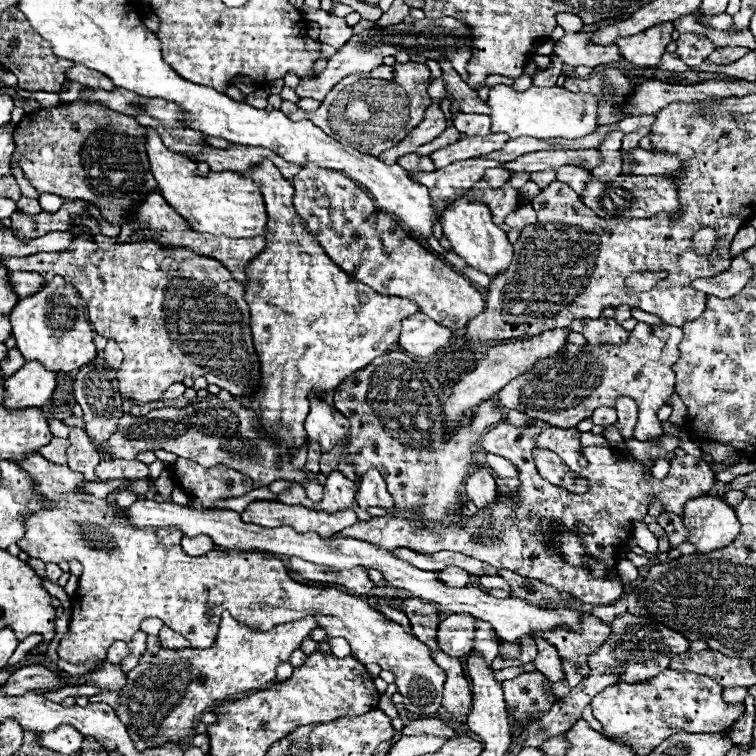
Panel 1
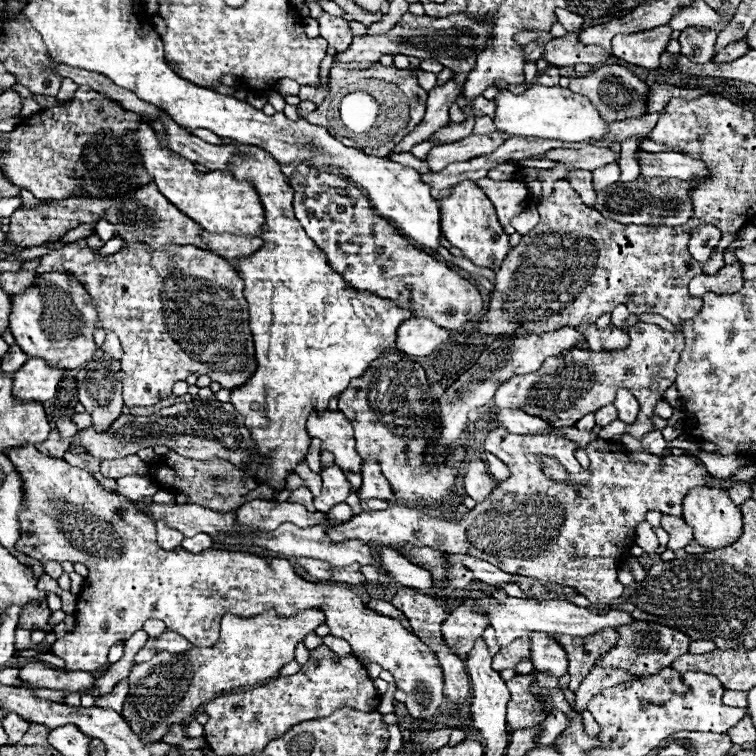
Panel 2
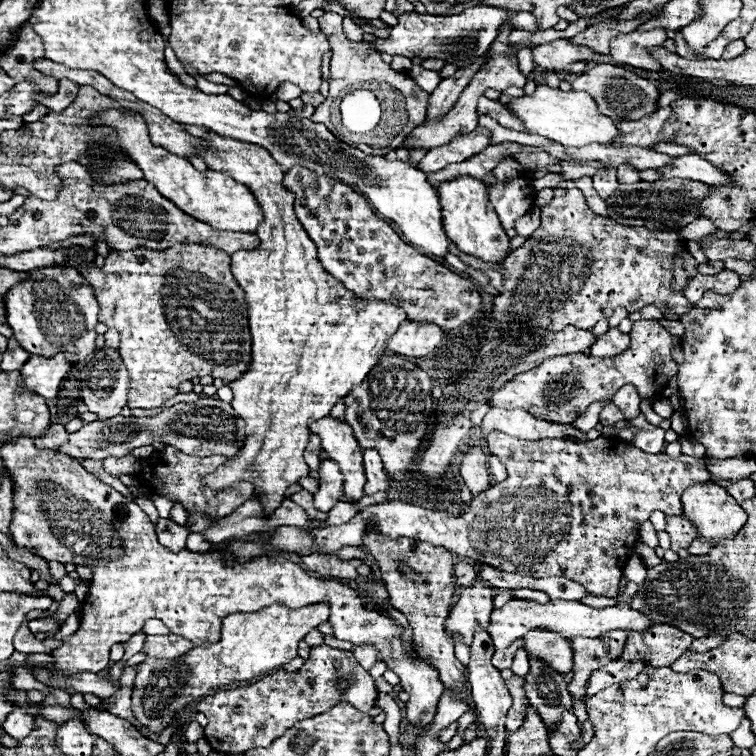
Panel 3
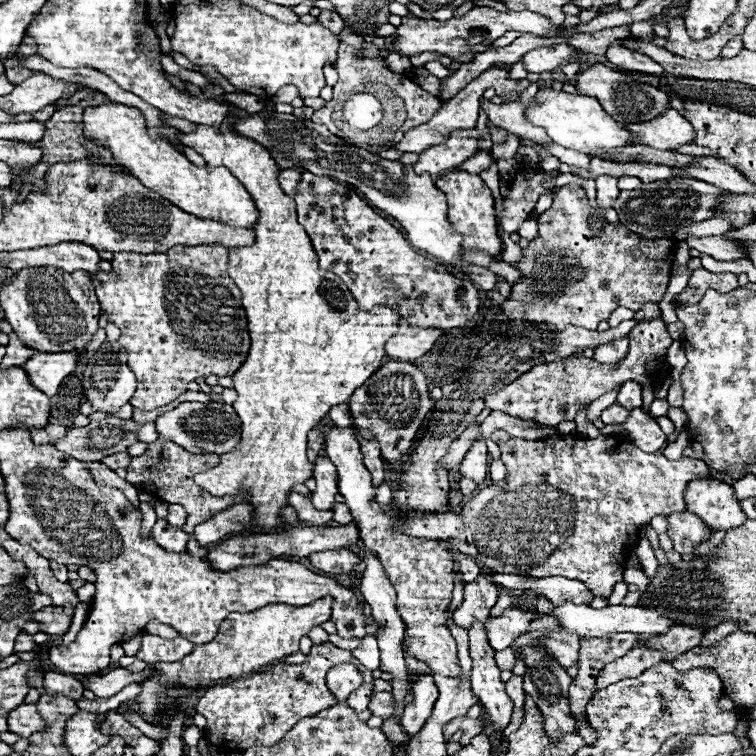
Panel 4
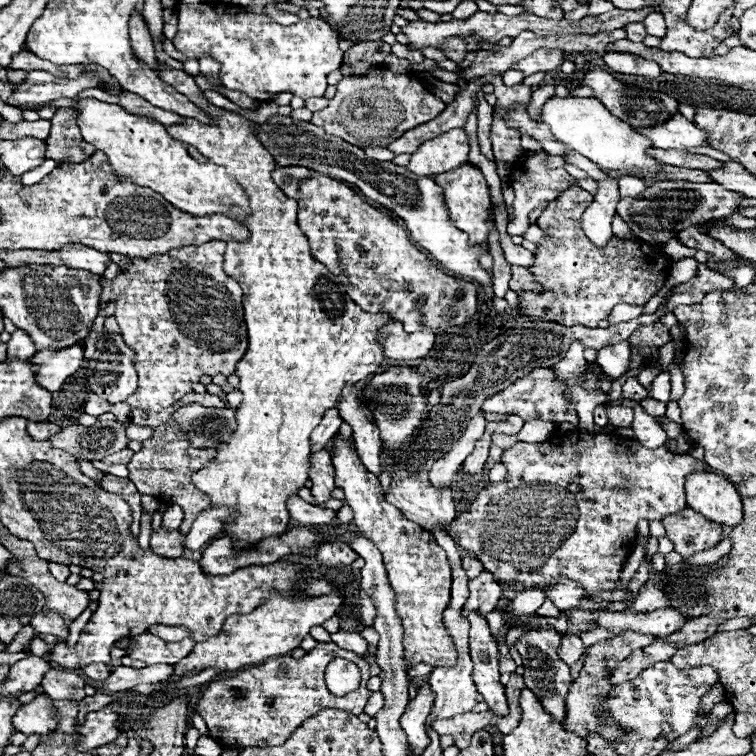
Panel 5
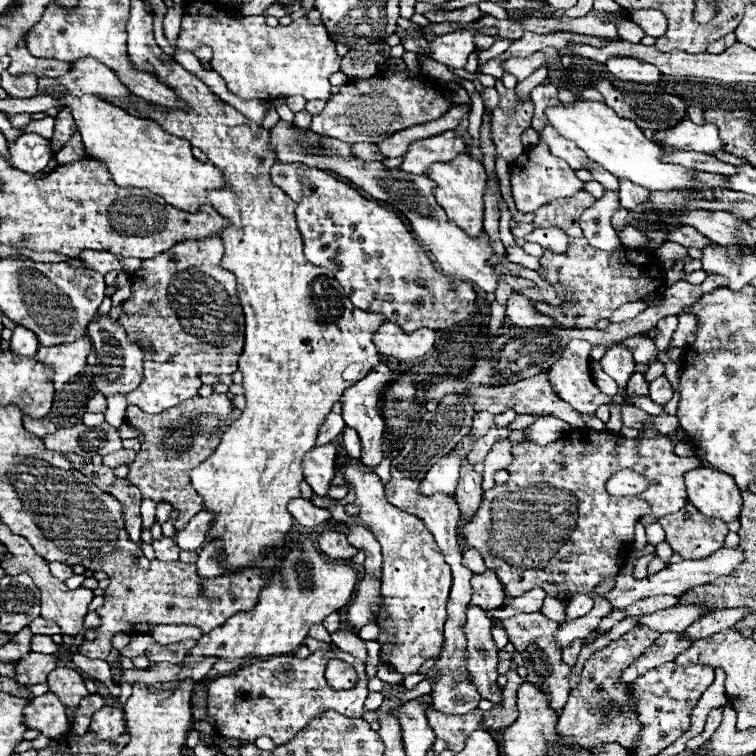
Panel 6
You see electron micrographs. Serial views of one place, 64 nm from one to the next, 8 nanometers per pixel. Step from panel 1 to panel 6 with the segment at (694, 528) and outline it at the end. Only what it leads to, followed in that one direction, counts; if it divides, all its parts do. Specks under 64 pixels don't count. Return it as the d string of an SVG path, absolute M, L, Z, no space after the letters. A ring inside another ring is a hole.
M696 468L684 474L688 502L704 516L732 522L740 516L742 498L732 476L714 468Z

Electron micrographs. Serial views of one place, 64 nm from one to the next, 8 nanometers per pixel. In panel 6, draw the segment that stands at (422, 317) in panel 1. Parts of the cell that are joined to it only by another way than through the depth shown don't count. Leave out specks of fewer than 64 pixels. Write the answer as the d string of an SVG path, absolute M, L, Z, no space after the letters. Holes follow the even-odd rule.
M384 322L372 340L384 356L394 356L398 360L420 360L434 346L434 330L424 328L410 334L400 330L394 322Z

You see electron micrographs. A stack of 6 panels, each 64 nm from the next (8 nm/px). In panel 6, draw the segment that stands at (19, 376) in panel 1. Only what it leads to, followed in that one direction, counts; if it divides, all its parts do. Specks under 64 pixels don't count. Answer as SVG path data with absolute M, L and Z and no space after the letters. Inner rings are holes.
M84 334L76 342L40 346L34 358L38 362L46 362L54 370L54 384L56 390L60 390L66 382L70 382L74 376L78 376L84 370L90 350L92 350L92 338Z

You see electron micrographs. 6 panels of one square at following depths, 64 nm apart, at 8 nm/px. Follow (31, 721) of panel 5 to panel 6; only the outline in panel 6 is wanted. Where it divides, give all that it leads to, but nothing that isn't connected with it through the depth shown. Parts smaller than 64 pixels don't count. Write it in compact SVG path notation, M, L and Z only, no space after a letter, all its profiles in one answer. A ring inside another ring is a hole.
M48 692L32 698L24 710L24 724L40 730L48 738L60 738L66 734L66 712L58 696Z

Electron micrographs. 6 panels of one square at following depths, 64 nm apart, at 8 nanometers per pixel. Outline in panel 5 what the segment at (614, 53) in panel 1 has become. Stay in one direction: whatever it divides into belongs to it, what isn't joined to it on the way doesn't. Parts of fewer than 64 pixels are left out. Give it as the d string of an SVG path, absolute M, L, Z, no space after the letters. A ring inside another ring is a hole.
M540 48L528 58L514 62L512 68L520 70L524 76L530 76L534 72L550 72L556 70L562 64L562 50L558 48Z

